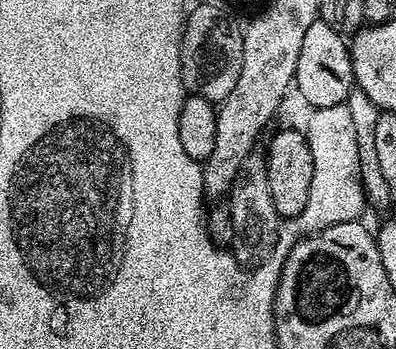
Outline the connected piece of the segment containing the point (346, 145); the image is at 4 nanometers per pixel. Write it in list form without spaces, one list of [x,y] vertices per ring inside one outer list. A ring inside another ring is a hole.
[[[347,104],[312,109],[310,115],[316,120],[316,183],[312,186],[310,203],[296,216],[296,233],[302,237],[334,223],[360,221],[366,210],[362,175],[358,171],[358,138],[354,136]]]

